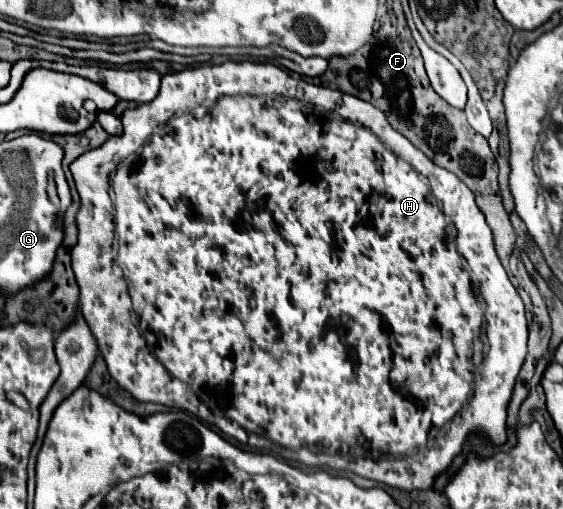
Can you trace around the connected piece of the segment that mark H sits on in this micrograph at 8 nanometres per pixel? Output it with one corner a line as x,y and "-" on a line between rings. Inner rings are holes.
227,61
220,65
205,63
161,77
157,97
151,103
123,111
121,123
123,135
109,137
101,147
83,153
71,163
71,173
81,197
81,209
77,213
79,241
71,249
71,263
81,289
81,315
97,339
99,353
111,377
121,389
129,391
137,401
185,409
243,445
269,453
271,441
275,449
281,449
281,457
287,461
297,461
307,467
353,471
403,491
427,491
435,483
435,477
463,451
471,433
485,437
493,445
503,445
507,441
507,405
527,353
529,329
523,301
517,291
509,293
509,289
515,287
493,249
491,229
481,209
475,205
473,193
453,173
431,163
421,150
394,130
385,113
355,96
293,79
287,71
271,63
-
111,185
115,193
113,203
109,197
-
441,203
443,213
455,221
457,229
453,229
451,221
441,213
-
471,273
479,279
485,309
481,309
473,291
-
131,309
135,315
135,331
131,331
-
491,317
493,329
487,329
-
485,335
491,345
487,353
483,353
-
449,423
451,429
443,435
443,427

